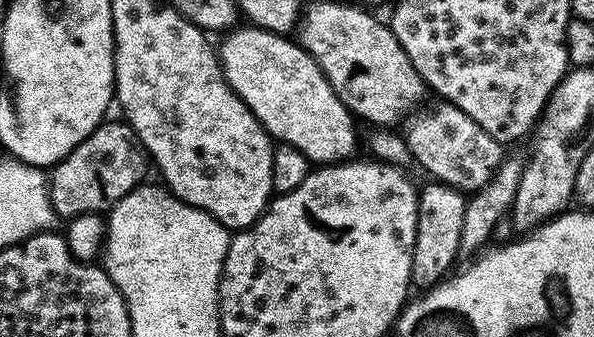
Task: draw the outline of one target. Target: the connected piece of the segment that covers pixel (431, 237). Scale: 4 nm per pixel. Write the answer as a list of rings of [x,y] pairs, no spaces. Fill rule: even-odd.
[[[429,182],[418,195],[415,250],[411,262],[411,281],[414,289],[428,290],[441,283],[454,271],[453,263],[460,257],[460,236],[463,214],[466,213],[466,195],[450,184]]]

